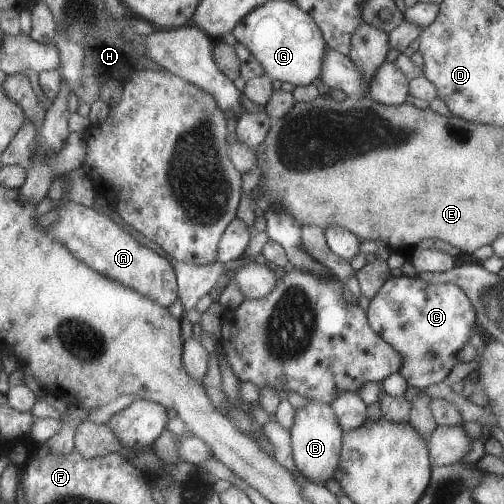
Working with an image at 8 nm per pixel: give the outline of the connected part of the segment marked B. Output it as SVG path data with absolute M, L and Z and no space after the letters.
M308 399L306 406L298 408L294 416L294 426L291 428L291 445L293 459L300 473L326 487L334 479L334 472L340 464L343 433L331 404Z

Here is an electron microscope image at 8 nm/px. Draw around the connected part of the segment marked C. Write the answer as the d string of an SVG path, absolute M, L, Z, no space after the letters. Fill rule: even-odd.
M406 274L399 278L391 276L388 282L380 287L378 294L370 301L367 318L372 330L402 356L402 368L399 373L406 378L409 386L421 390L444 381L452 368L458 364L457 355L476 332L477 325L474 306L459 286L452 283L430 284L423 278L409 277Z

